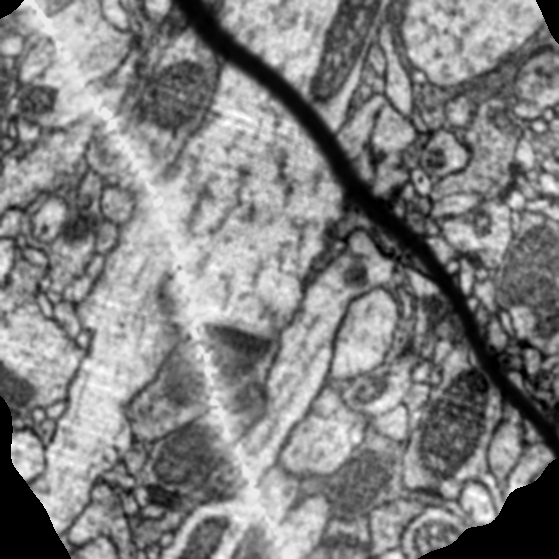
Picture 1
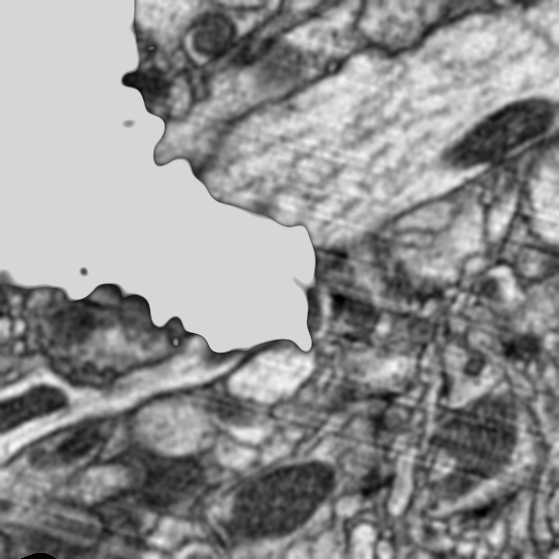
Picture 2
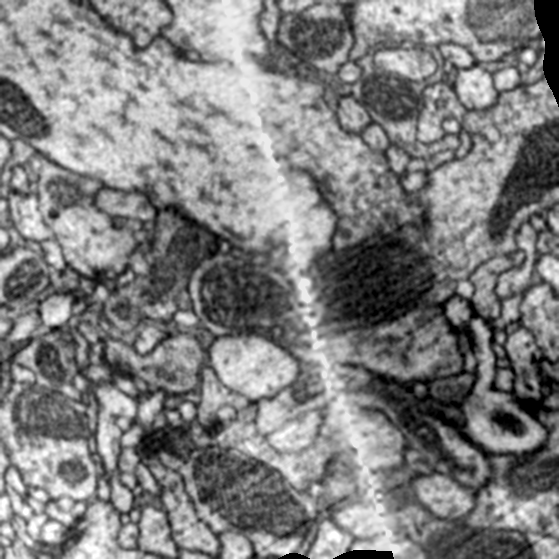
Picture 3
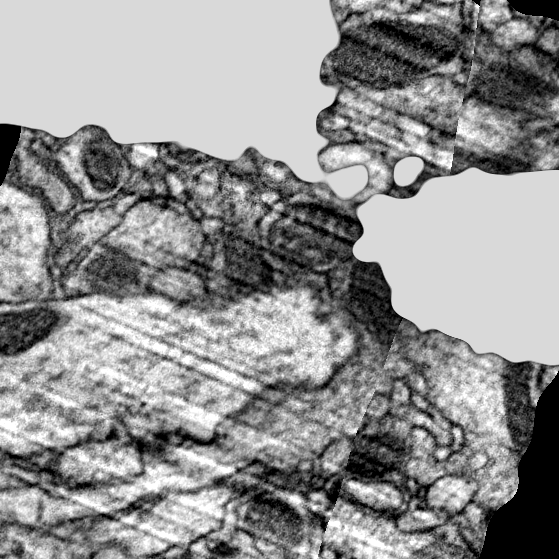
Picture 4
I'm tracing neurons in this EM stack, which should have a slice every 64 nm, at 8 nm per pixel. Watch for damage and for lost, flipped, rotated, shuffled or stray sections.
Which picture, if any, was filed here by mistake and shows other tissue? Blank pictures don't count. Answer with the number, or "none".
none

